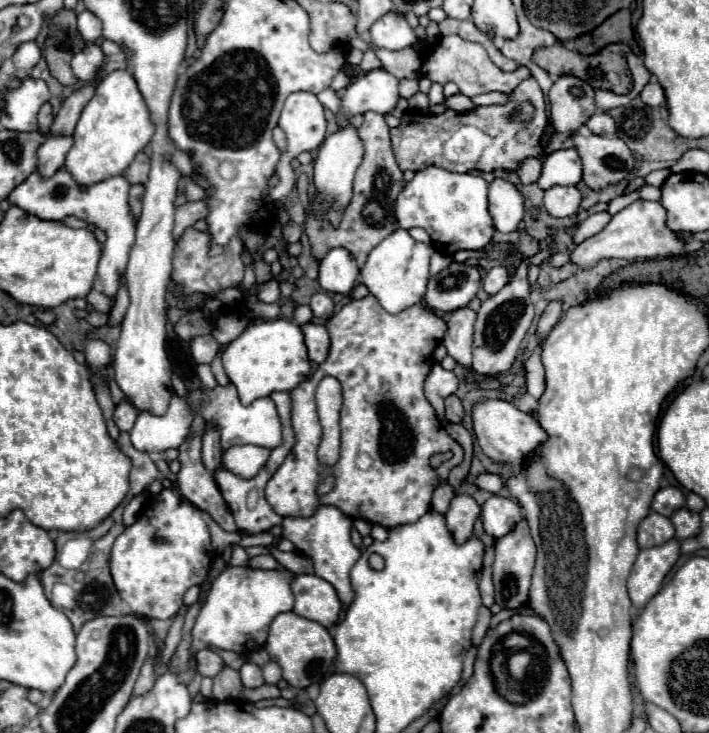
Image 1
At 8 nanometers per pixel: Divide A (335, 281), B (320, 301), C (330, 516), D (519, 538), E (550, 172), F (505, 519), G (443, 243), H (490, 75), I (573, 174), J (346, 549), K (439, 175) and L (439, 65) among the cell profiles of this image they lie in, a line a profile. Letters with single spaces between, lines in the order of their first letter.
A
B
C J
D
E I
F
G K
H L

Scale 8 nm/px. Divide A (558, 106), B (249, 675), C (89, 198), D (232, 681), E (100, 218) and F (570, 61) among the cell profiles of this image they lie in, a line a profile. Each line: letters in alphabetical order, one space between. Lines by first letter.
A
B
C E
D
F

